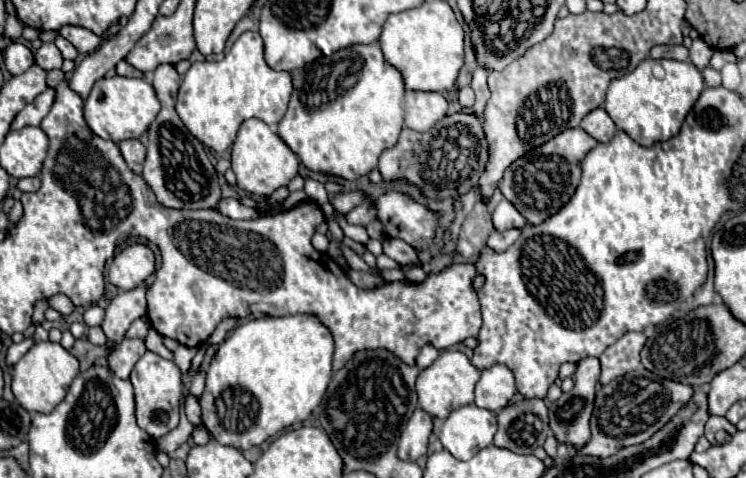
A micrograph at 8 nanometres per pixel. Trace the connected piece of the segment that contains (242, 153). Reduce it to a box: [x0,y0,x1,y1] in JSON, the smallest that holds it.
[231,118,299,196]

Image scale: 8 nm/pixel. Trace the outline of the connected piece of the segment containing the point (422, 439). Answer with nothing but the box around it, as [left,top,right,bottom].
[399,408,433,460]

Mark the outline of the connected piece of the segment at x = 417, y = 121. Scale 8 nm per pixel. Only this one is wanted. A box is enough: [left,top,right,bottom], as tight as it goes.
[405,92,447,132]

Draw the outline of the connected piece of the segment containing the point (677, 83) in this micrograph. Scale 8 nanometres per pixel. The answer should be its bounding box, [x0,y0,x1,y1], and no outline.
[603,60,705,146]

